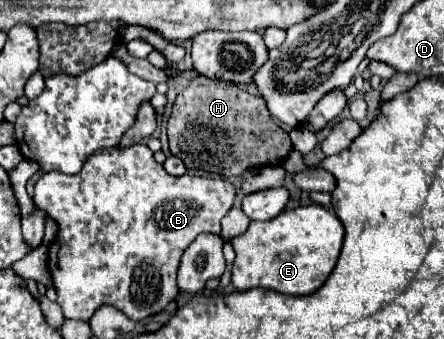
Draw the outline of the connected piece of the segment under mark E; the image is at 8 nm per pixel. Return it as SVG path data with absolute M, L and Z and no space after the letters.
M308 204L282 210L280 216L268 222L250 222L248 230L230 242L236 252L232 264L234 288L264 288L288 296L306 296L316 292L334 270L344 242L344 226L332 210Z

